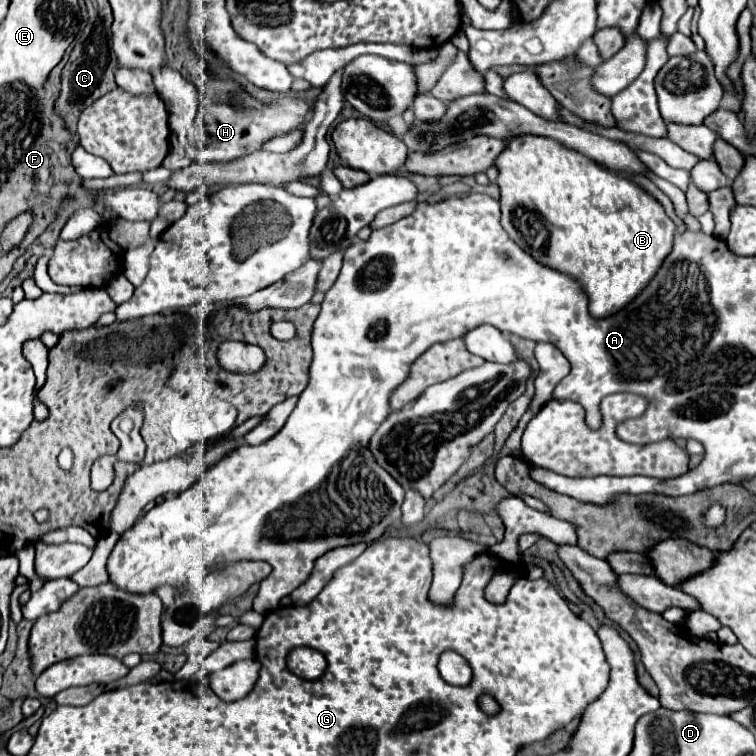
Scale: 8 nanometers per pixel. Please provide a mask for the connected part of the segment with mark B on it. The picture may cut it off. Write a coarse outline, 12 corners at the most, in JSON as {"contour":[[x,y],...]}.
{"contour":[[507,139],[501,225],[623,309],[675,223],[629,173]]}

